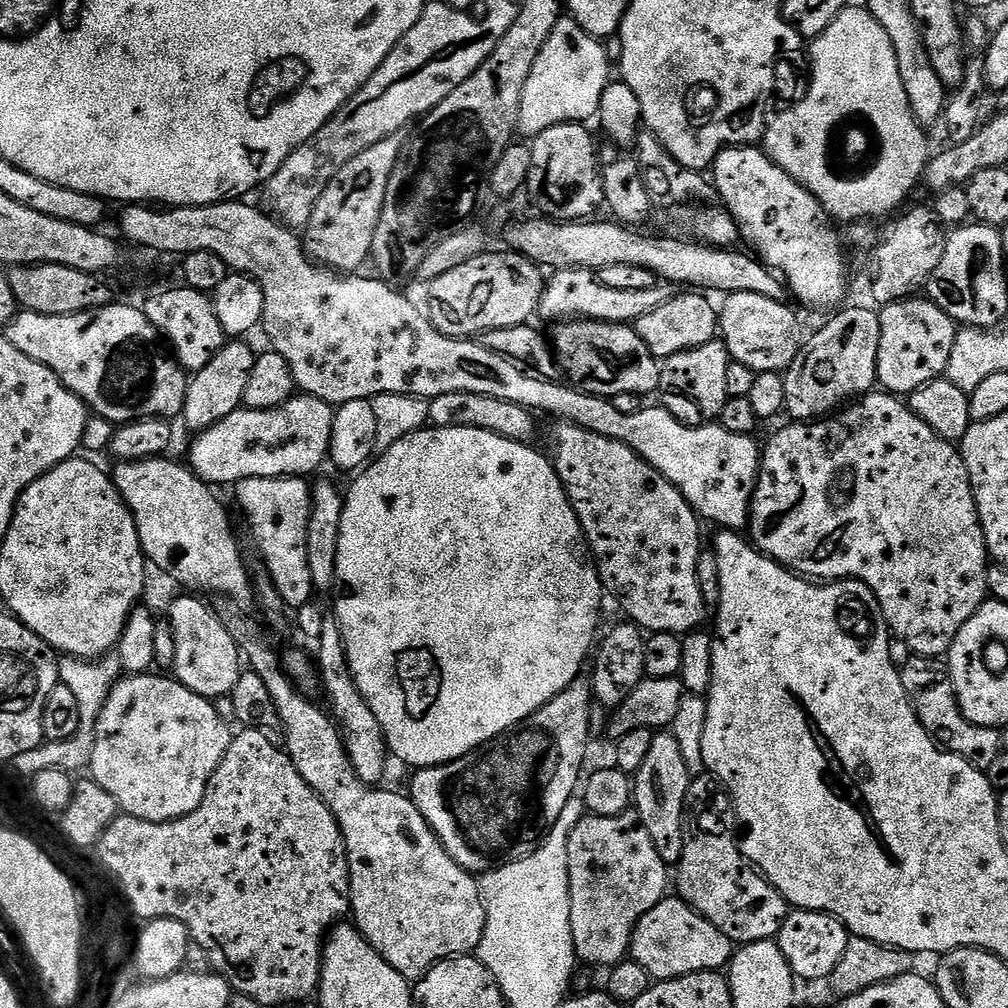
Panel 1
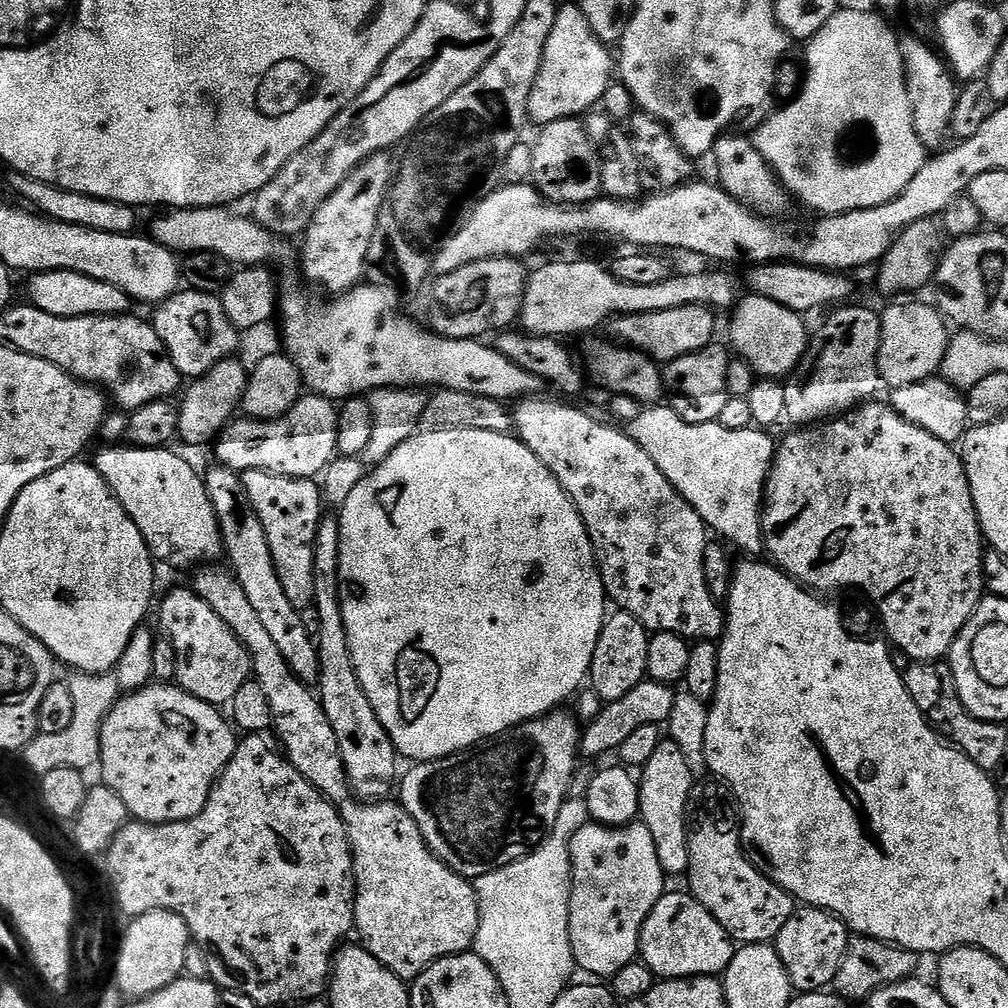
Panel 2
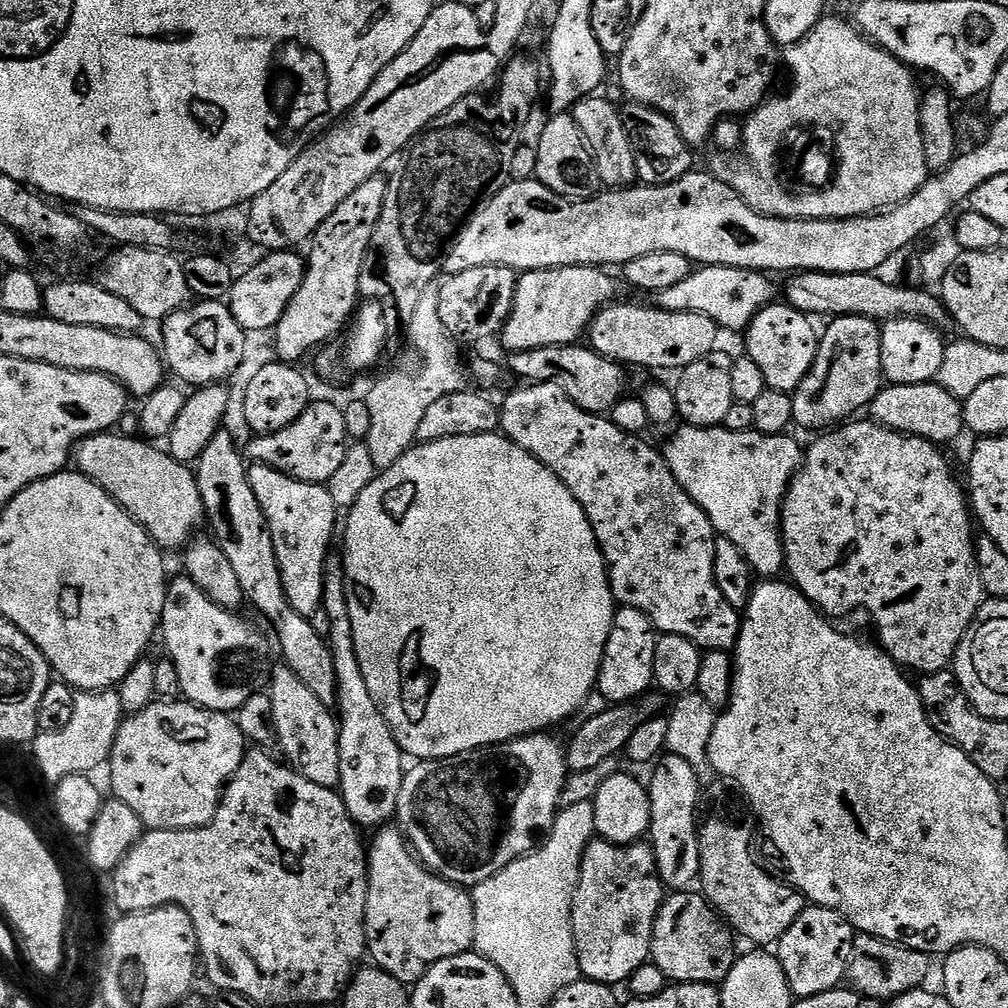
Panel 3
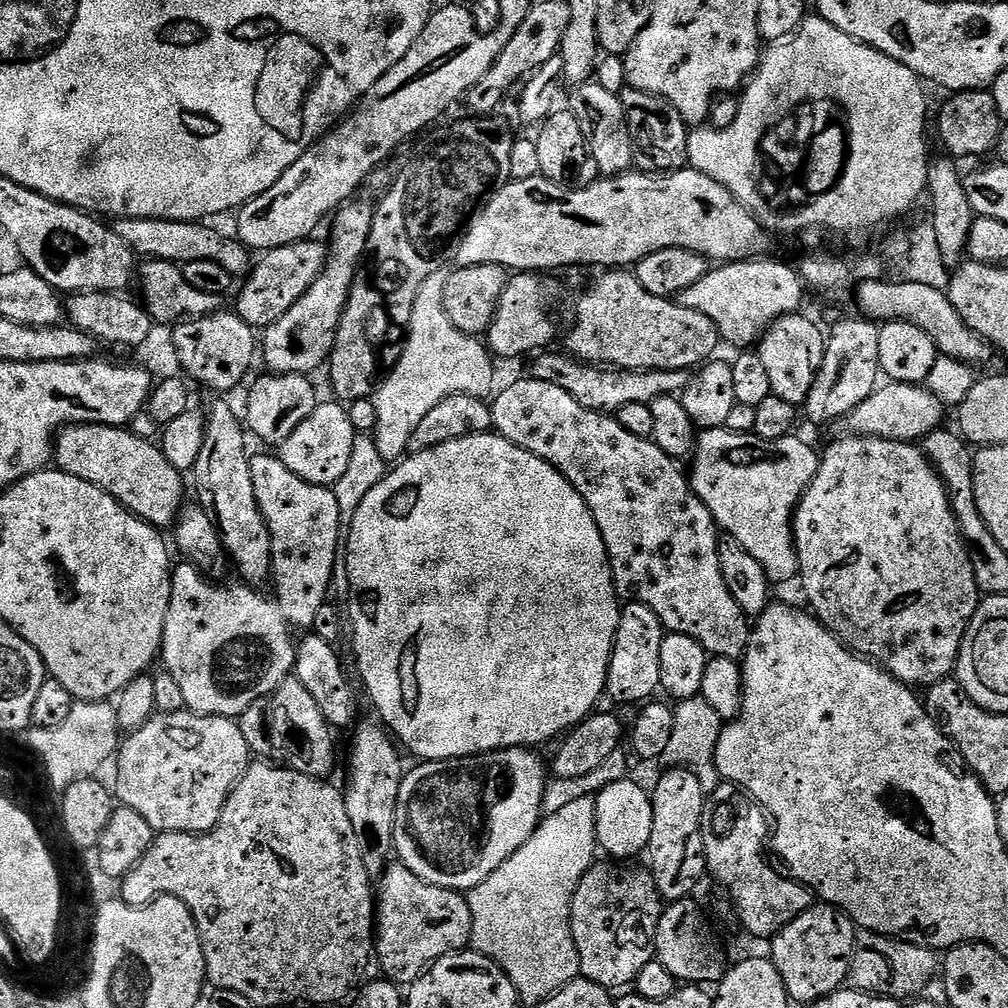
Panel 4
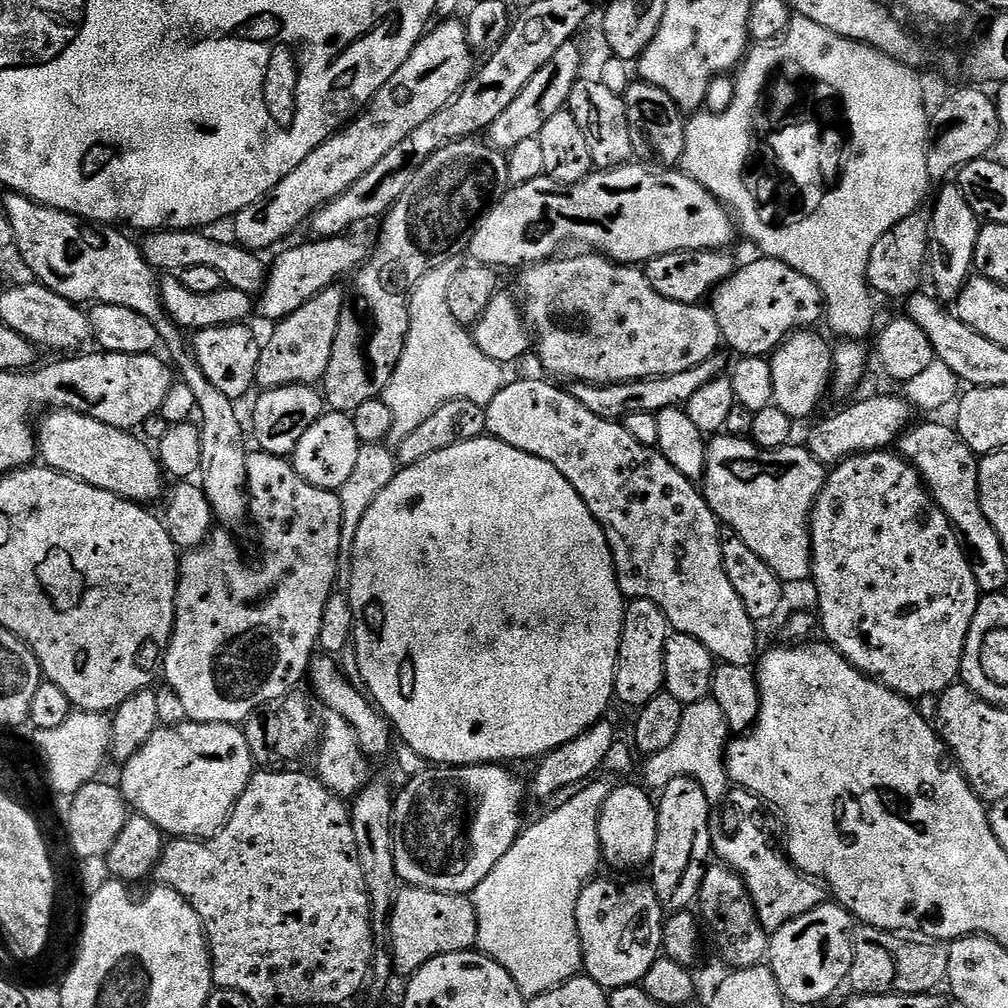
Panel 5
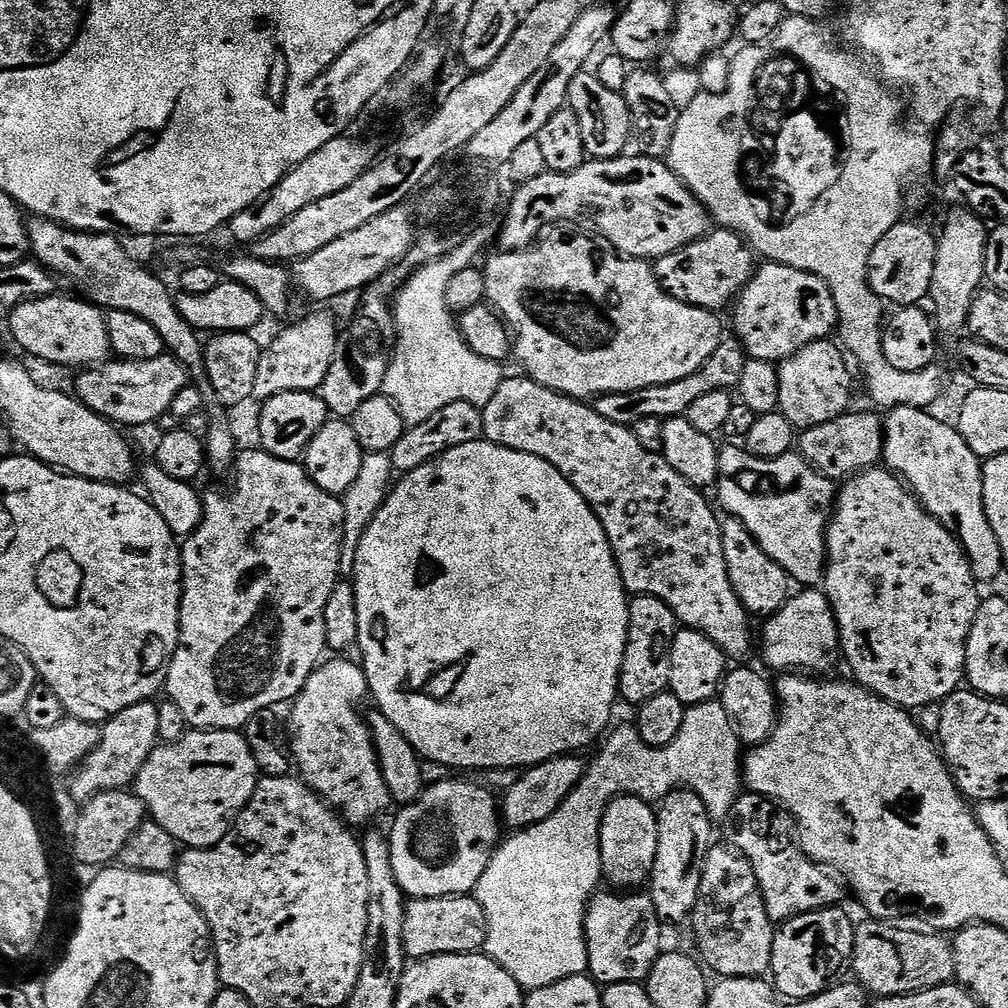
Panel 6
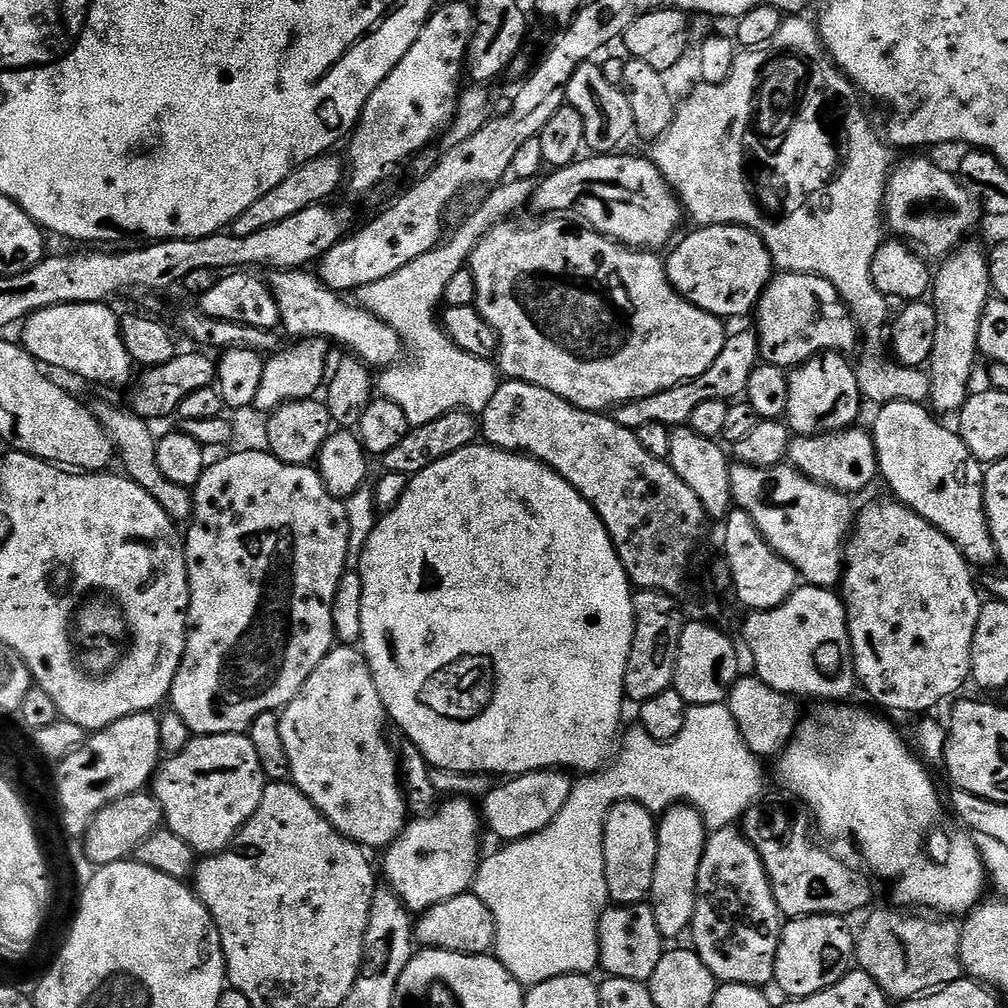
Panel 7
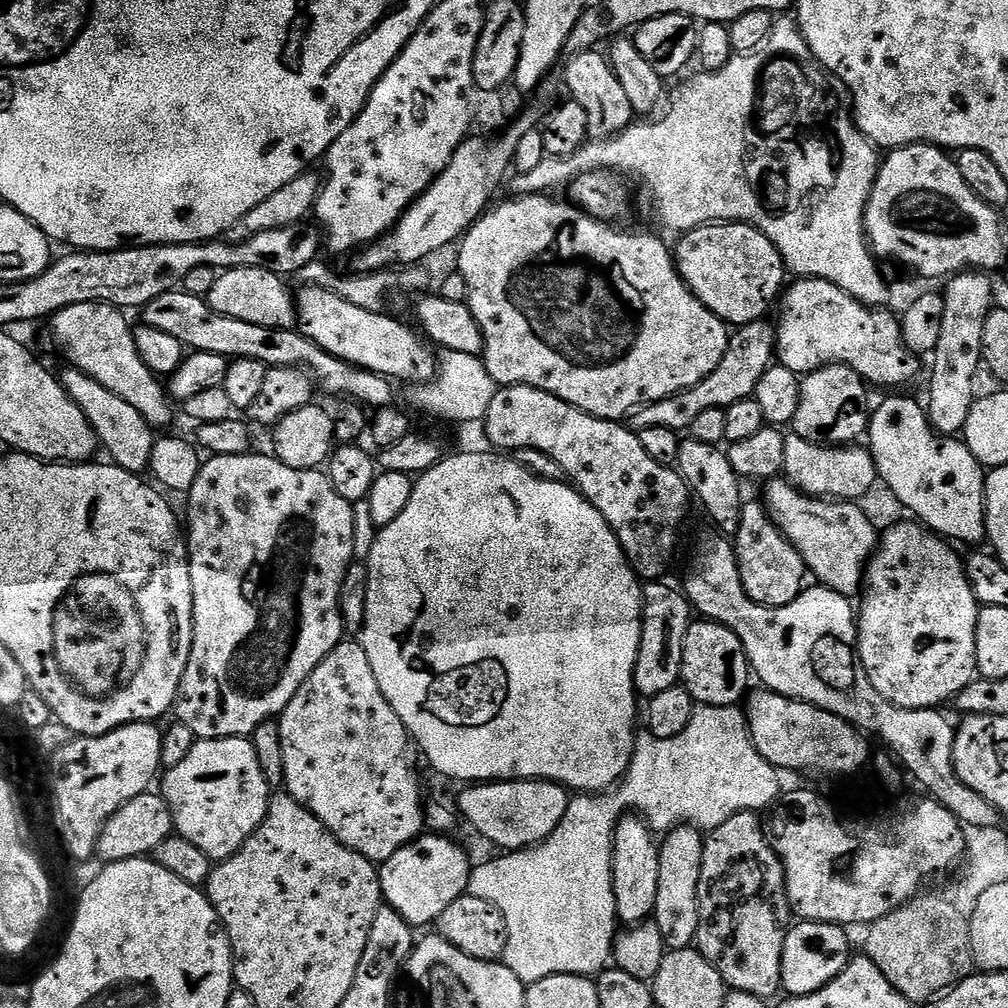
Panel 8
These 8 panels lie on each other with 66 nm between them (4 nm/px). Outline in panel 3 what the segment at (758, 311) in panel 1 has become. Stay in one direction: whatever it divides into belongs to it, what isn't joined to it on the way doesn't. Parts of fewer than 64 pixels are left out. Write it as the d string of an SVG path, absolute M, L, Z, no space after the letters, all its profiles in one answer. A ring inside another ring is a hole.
M773 302L764 307L748 324L742 336L748 347L745 348L746 355L754 358L754 363L762 369L762 374L766 374L766 382L770 388L792 394L806 378L815 363L820 344L818 328L816 332L811 322L813 323L805 313L792 308L787 302Z

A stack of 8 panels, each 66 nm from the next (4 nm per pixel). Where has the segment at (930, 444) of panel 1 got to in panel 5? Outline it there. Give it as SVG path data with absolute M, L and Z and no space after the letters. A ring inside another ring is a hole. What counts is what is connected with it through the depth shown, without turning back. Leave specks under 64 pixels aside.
M881 450L879 452L863 452L861 456L850 456L847 460L842 461L841 464L835 465L827 473L824 481L824 489L820 491L820 496L816 500L816 505L812 507L812 575L811 579L816 580L816 600L820 603L820 620L818 616L818 624L824 627L823 639L831 644L836 651L841 652L849 662L855 666L859 672L864 672L871 676L880 684L884 684L890 690L894 690L900 696L906 696L913 702L920 702L923 696L932 696L931 698L939 697L941 692L945 692L951 684L957 683L960 676L960 663L964 657L964 647L966 646L966 638L970 634L970 626L974 622L974 614L980 605L981 591L978 582L974 582L974 570L970 570L970 562L967 554L964 553L964 546L960 542L959 536L956 534L956 529L953 528L952 523L946 518L946 514L936 505L932 495L928 493L928 487L925 486L924 480L917 472L913 464L909 464L903 456L897 454L892 450Z

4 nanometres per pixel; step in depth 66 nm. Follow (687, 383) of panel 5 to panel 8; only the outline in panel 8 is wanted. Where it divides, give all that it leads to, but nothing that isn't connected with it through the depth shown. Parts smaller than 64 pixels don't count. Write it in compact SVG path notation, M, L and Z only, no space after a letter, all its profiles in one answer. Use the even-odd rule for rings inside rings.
M763 319L739 325L729 335L728 349L722 362L714 366L714 374L702 378L698 386L690 386L678 394L636 409L627 417L627 427L637 434L650 426L666 426L666 430L683 433L691 429L692 423L698 419L698 414L715 408L729 408L734 406L734 402L755 397L758 378L762 378L762 374L766 374L766 370L772 367L776 355L776 329L768 323L767 319Z

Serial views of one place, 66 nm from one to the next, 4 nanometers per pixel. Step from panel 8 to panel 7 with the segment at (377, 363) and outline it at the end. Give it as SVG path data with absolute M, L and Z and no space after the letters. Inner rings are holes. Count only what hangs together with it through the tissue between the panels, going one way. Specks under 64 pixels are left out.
M303 268L267 273L266 283L274 294L274 302L278 302L283 331L288 331L292 338L319 338L333 345L341 344L353 352L350 353L357 361L372 370L393 367L402 356L398 333L373 312L355 303L347 304L341 293L330 290L320 281L319 275L312 273L311 276L310 273Z

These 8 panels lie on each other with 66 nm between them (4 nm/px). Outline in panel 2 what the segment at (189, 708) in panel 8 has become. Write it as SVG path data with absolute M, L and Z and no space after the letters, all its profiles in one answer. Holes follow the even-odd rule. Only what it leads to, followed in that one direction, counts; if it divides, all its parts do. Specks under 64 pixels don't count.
M250 470L243 473L244 489L260 515L266 538L278 570L278 578L290 586L294 606L305 609L314 598L314 550L316 535L322 519L322 488L315 479L295 480L289 476L275 476L272 472ZM191 587L176 588L162 600L158 612L160 608L163 635L174 646L174 654L178 654L175 683L207 704L227 705L234 694L242 690L244 683L253 679L252 656L244 649L234 630L230 630L230 626L226 626L226 622L222 622L222 618L218 618Z

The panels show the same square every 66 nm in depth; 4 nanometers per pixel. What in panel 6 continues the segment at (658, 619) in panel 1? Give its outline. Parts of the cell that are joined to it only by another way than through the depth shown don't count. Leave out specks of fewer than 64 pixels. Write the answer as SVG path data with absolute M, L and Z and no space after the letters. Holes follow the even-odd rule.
M520 376L513 380L512 377L505 378L494 398L483 405L484 439L550 462L550 466L557 468L572 483L574 490L582 494L584 501L594 510L598 522L602 522L602 530L606 530L606 538L626 591L632 596L662 598L662 602L674 610L677 621L683 627L706 634L706 638L715 642L729 661L743 661L740 659L752 648L753 621L738 594L734 594L734 586L730 586L726 554L722 554L721 517L716 516L715 507L712 509L708 505L704 497L707 495L701 489L690 486L690 482L686 482L686 478L682 478L682 474L678 474L678 470L674 470L661 453L646 450L631 427L606 422L606 418L602 418L591 403L563 396Z

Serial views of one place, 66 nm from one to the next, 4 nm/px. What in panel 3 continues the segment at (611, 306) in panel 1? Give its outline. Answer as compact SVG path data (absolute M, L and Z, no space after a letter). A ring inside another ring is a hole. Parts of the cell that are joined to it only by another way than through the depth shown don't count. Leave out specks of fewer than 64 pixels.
M575 264L565 268L543 268L533 272L519 273L516 282L516 293L512 299L512 309L504 329L500 331L499 343L504 343L505 353L521 352L522 350L538 350L542 346L562 346L574 344L581 339L580 335L587 333L592 327L592 319L617 299L616 280L607 276L600 266L585 266ZM726 266L697 267L686 279L667 290L655 293L655 307L667 312L702 314L716 323L717 329L743 333L750 321L768 304L773 303L772 284L763 272L751 272L749 268Z

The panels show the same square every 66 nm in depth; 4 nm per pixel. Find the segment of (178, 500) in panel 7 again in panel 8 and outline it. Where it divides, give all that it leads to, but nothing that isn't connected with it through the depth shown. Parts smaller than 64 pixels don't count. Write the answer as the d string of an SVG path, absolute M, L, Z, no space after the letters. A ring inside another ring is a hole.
M71 366L65 367L64 373L59 373L58 379L64 388L68 391L68 396L86 414L90 426L96 432L96 438L101 449L108 451L107 459L111 463L117 464L122 470L144 474L149 471L148 463L154 443L153 425L146 422L130 402L118 398L106 386L102 386L94 378L90 378L84 372L80 372Z

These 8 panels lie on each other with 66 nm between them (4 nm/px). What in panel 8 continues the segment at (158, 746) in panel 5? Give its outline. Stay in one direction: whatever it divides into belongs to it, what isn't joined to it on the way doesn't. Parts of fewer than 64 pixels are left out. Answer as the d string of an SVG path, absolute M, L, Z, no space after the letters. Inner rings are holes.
M197 739L186 758L163 776L162 795L170 806L175 835L194 842L214 862L235 856L268 816L270 789L251 739Z

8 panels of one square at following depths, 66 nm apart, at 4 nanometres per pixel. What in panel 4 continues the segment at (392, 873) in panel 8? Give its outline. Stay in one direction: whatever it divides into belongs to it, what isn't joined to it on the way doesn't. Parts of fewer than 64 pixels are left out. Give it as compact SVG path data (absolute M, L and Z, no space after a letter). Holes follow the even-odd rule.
M499 748L496 752L483 752L480 756L463 756L457 760L426 760L417 763L417 768L409 767L404 773L404 781L398 790L398 810L396 811L396 821L394 822L394 856L399 863L406 866L418 878L430 882L434 886L451 888L453 890L471 890L477 888L502 862L506 862L526 842L536 833L542 817L545 815L544 808L544 791L548 788L550 781L550 772L546 767L546 760L539 756L539 751L532 748Z

